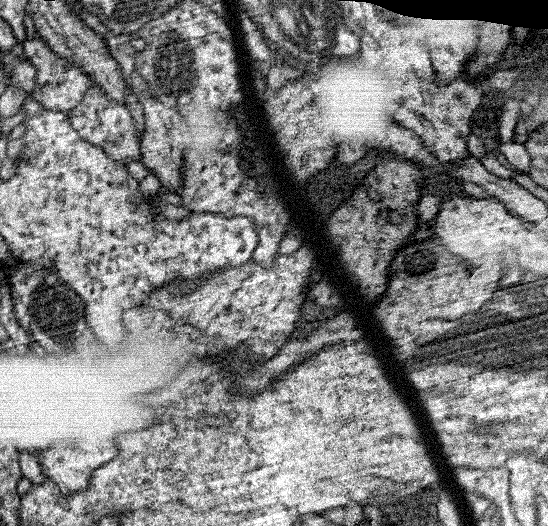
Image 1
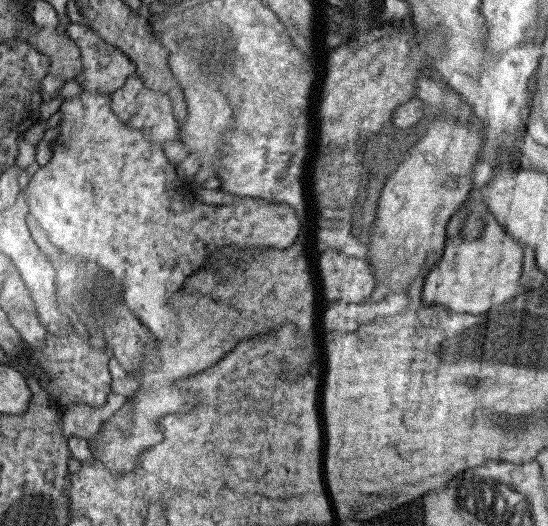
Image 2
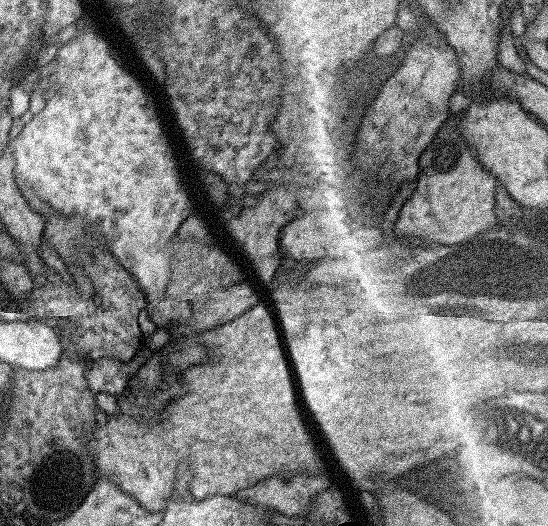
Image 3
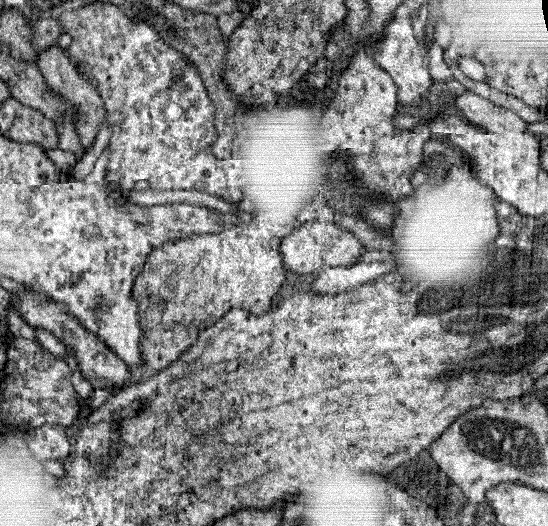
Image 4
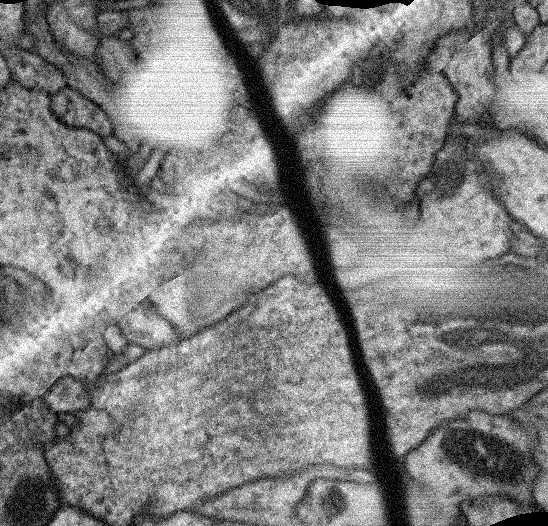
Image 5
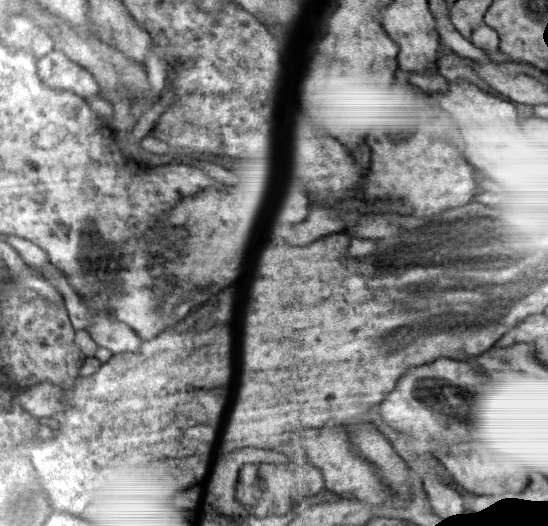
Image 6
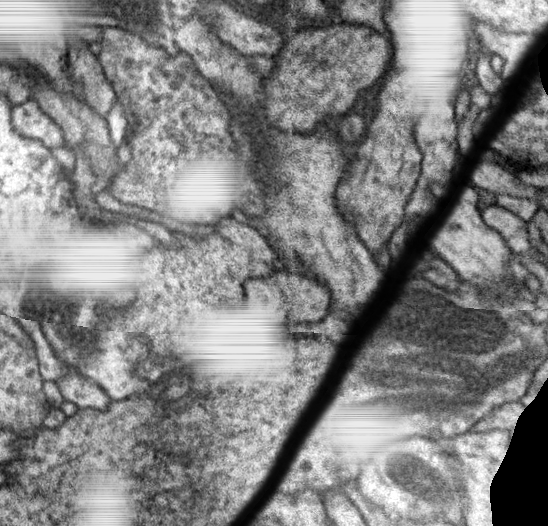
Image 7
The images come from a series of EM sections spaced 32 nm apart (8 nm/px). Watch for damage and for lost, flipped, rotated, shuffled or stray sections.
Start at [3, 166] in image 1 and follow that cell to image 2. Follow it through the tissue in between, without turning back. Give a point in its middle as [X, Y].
[44, 152]

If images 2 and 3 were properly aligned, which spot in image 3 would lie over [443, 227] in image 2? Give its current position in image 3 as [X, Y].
[417, 159]

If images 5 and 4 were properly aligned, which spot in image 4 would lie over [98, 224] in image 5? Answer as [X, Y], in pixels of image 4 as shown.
[85, 232]

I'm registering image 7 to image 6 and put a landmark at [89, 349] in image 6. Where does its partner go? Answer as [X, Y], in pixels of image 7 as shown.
[54, 401]

